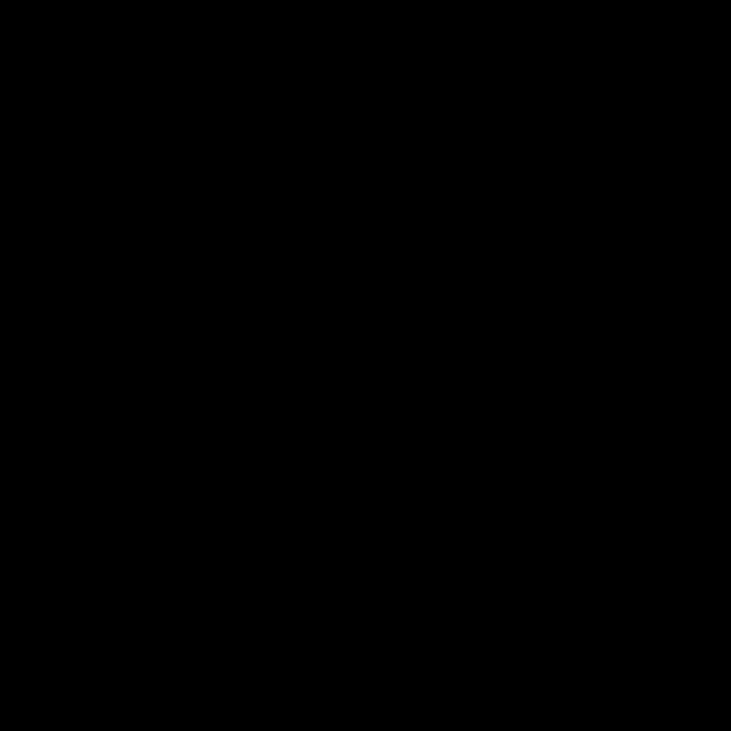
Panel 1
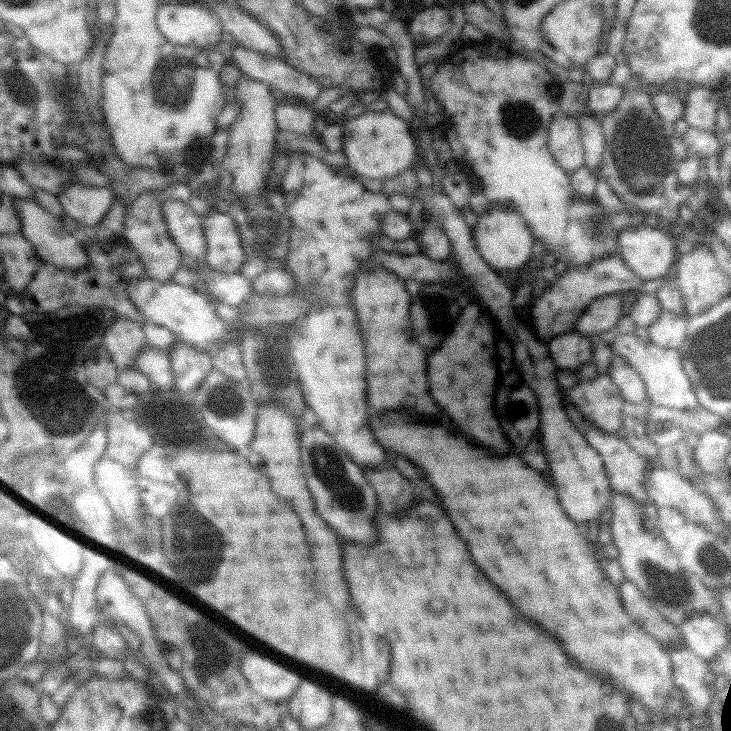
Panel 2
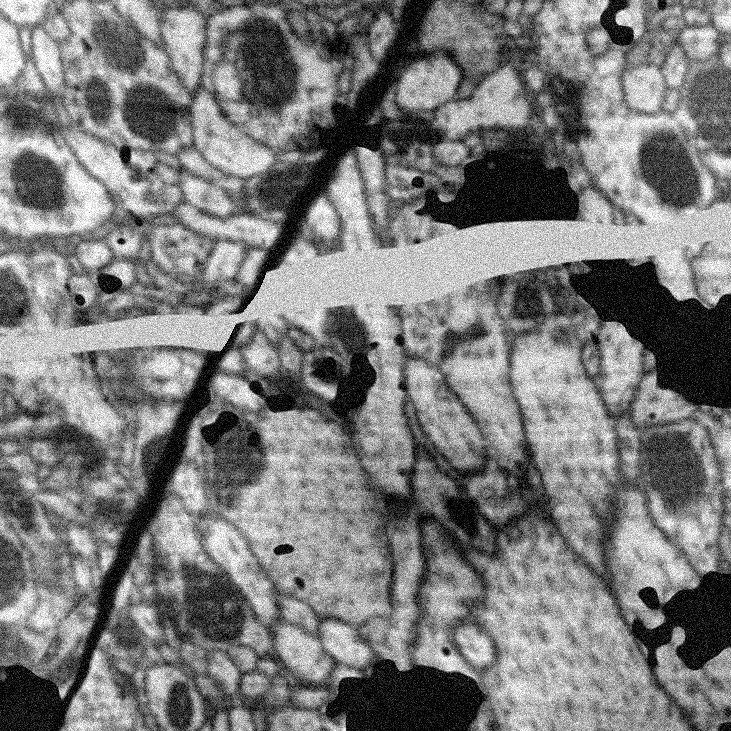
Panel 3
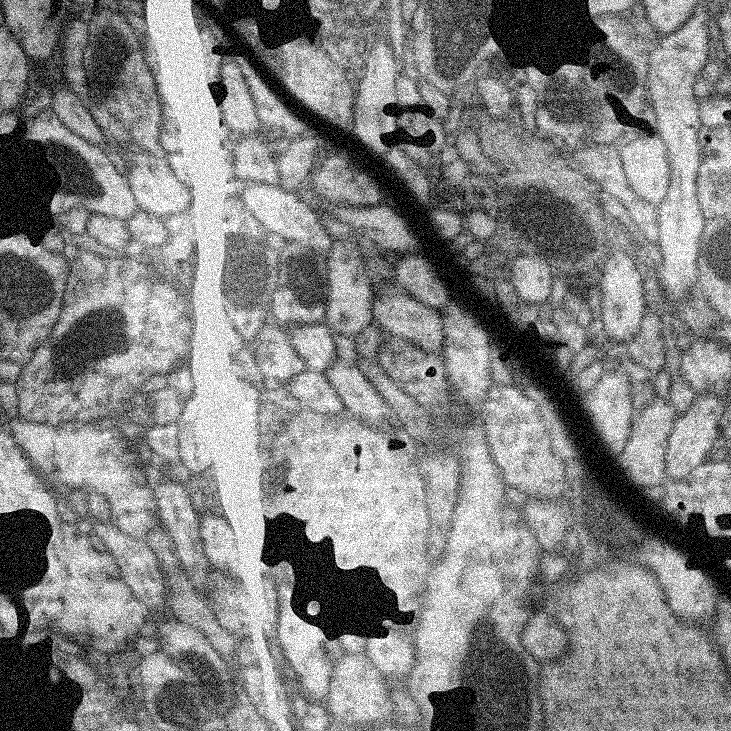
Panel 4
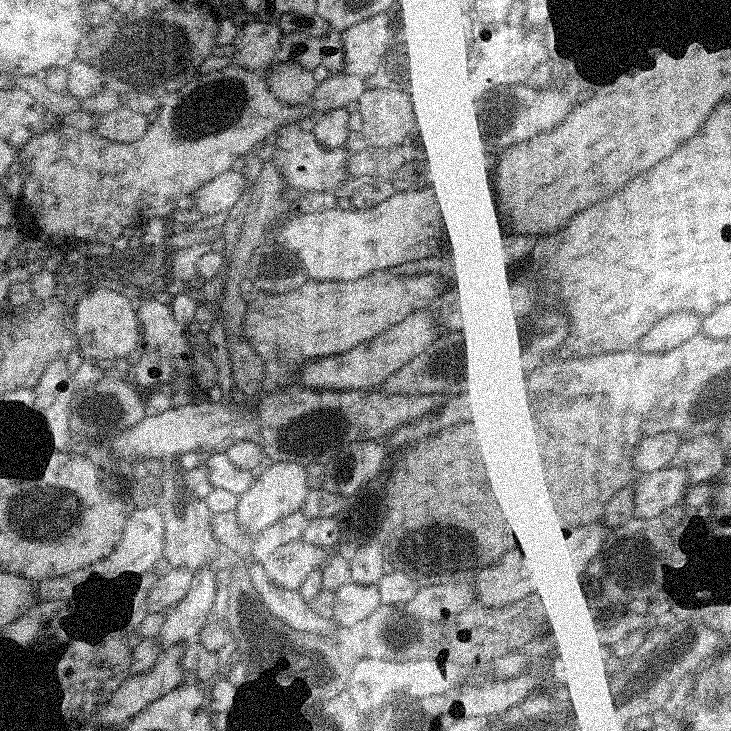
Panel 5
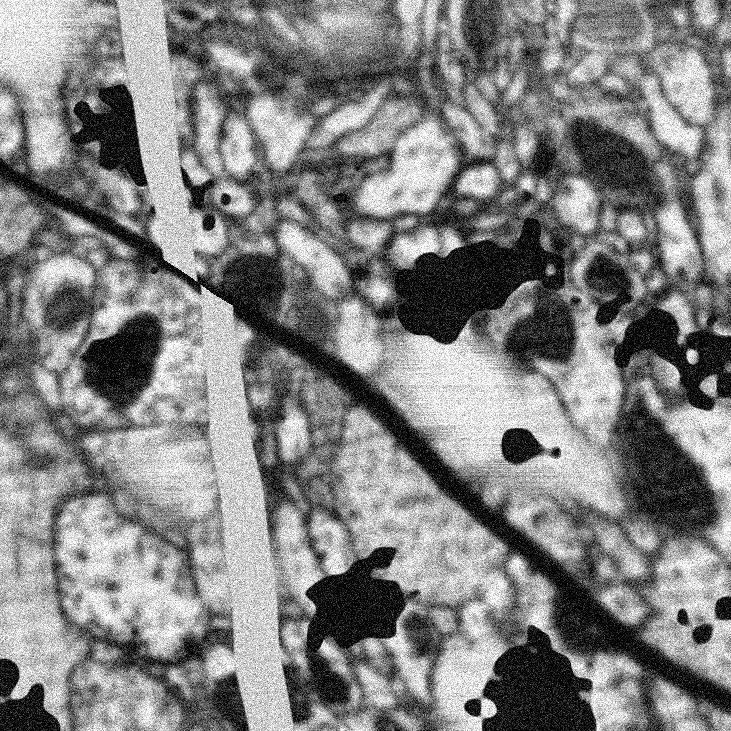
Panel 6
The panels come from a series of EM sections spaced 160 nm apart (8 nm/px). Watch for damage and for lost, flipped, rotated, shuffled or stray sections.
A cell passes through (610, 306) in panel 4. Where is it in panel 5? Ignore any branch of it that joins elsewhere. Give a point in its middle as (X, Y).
(221, 194)

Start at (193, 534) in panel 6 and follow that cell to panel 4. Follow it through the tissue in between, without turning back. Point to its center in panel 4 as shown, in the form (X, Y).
(139, 566)

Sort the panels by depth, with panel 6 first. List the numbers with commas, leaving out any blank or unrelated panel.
6, 4, 3, 5, 2

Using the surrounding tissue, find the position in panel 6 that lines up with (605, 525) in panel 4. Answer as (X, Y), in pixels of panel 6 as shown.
(644, 491)

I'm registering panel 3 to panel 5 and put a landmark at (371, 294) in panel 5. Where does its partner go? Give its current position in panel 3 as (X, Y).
(490, 387)

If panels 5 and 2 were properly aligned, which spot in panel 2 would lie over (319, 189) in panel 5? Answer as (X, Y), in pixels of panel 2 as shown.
(522, 351)

